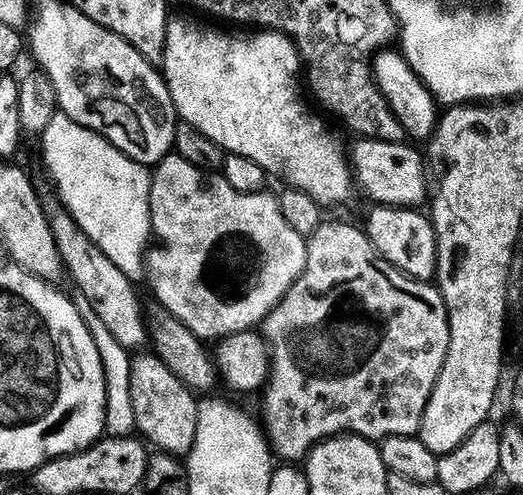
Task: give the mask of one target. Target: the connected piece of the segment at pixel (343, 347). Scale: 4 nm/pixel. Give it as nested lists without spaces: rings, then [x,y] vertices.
[[[324,223],[320,228],[317,229],[313,235],[310,235],[308,239],[308,260],[306,261],[306,269],[302,273],[302,277],[300,278],[299,283],[295,283],[288,290],[288,293],[284,300],[280,302],[279,307],[274,308],[269,315],[264,318],[264,321],[270,321],[270,317],[272,321],[274,321],[275,315],[324,315],[324,319],[322,321],[318,321],[318,323],[312,323],[312,325],[298,325],[296,329],[296,333],[298,333],[298,337],[300,339],[294,339],[294,341],[298,341],[298,349],[294,349],[294,365],[298,365],[298,367],[302,367],[302,369],[306,369],[306,375],[310,375],[310,377],[314,377],[316,381],[324,381],[326,383],[326,393],[270,393],[270,395],[262,395],[262,398],[259,400],[260,402],[260,415],[264,418],[264,423],[262,421],[262,431],[267,438],[269,447],[272,448],[273,452],[277,456],[280,455],[281,460],[284,461],[304,461],[307,460],[310,452],[316,448],[316,444],[323,443],[325,439],[334,439],[337,435],[357,435],[358,437],[362,437],[363,439],[371,439],[373,441],[383,441],[389,439],[390,437],[410,437],[411,435],[419,436],[420,434],[420,426],[422,425],[422,417],[426,413],[426,405],[430,405],[430,393],[434,393],[434,385],[438,385],[438,373],[442,373],[442,365],[446,365],[446,353],[450,349],[450,321],[448,320],[448,310],[446,309],[446,301],[442,297],[442,293],[440,292],[440,288],[433,285],[431,282],[422,280],[422,279],[412,279],[406,273],[402,273],[396,268],[394,265],[390,265],[390,261],[386,261],[386,257],[382,257],[378,253],[378,249],[374,249],[374,245],[368,240],[367,234],[363,230],[360,231],[356,227],[351,227],[348,223]]]

